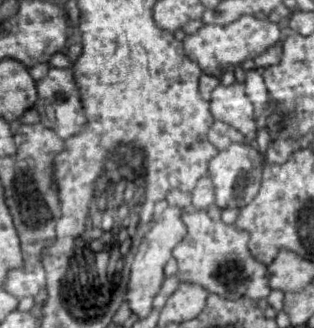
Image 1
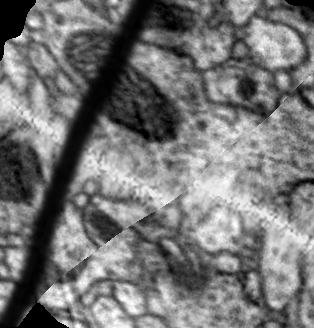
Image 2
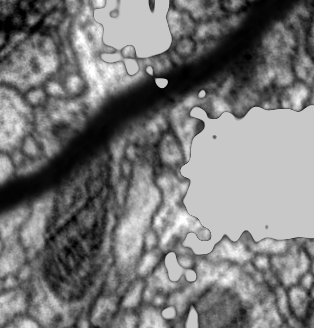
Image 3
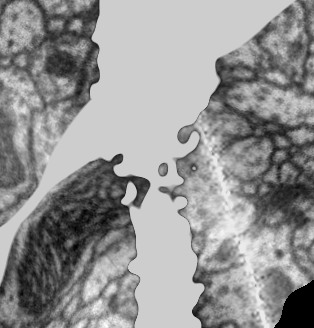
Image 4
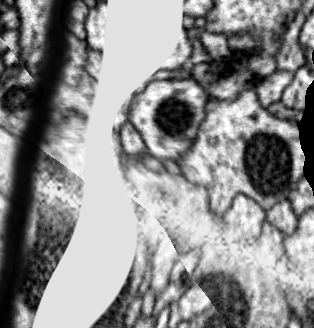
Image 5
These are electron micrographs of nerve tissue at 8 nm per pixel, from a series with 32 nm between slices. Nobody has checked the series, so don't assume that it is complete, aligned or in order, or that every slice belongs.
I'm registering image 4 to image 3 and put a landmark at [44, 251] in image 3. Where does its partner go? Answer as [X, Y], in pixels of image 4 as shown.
[21, 255]

